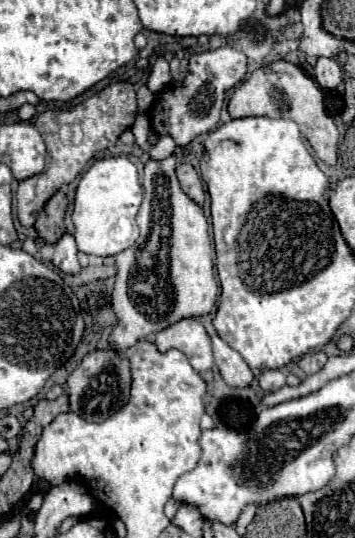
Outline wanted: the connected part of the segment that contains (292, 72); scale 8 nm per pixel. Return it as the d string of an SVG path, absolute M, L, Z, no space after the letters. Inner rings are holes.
M273 61L269 65L263 65L261 69L255 69L247 81L243 81L229 99L229 115L233 119L237 117L253 117L253 115L265 115L265 117L279 117L279 119L291 119L299 125L305 139L311 143L315 155L327 163L337 163L337 141L339 141L339 129L325 113L323 103L323 91L321 87L303 73L299 65L293 65L289 61Z

